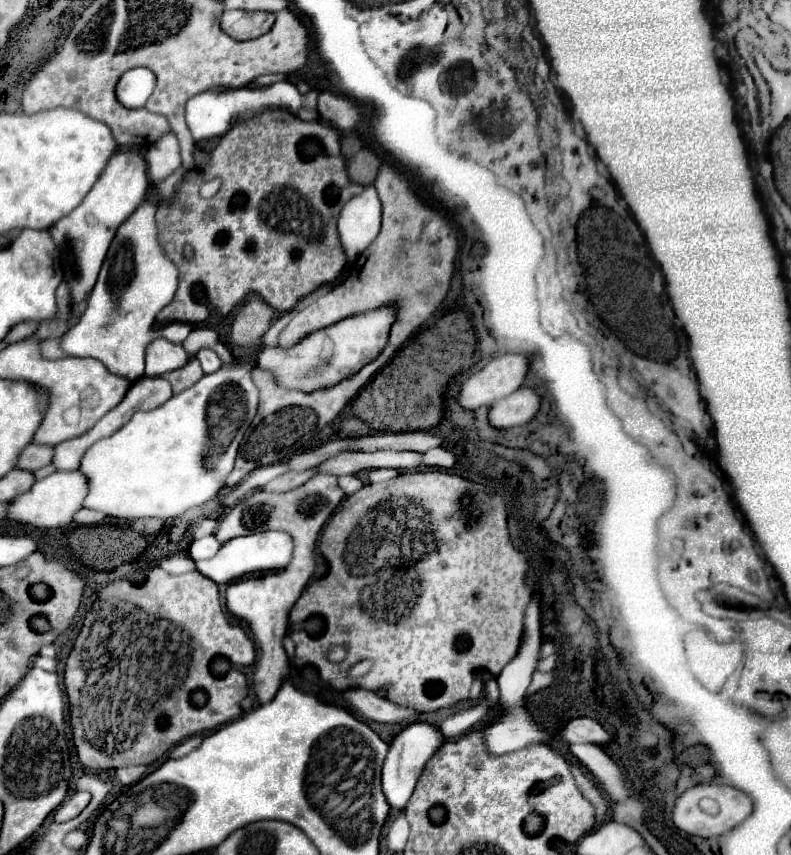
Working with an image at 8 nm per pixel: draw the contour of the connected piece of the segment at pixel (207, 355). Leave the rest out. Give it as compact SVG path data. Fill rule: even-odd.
M200 349L200 351L196 353L196 357L198 357L198 361L202 363L204 373L214 373L214 371L218 371L218 369L222 367L218 355L216 355L212 349Z

